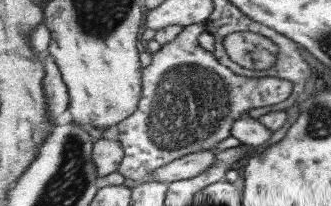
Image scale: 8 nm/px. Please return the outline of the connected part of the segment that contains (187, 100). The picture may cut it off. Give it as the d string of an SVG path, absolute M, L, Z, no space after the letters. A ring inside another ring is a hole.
M204 22L193 24L183 28L183 31L177 36L175 41L168 43L160 48L159 51L153 53L152 62L149 67L143 69L143 89L142 96L137 108L137 111L130 115L126 120L118 123L118 138L122 141L122 146L125 150L124 160L118 169L118 172L125 178L132 179L138 184L152 182L158 179L154 178L154 171L163 167L164 165L174 162L176 159L183 157L187 154L195 153L201 150L215 150L215 145L227 137L231 137L232 127L235 121L243 117L247 117L247 111L255 109L255 107L267 107L267 105L277 105L283 103L285 99L289 99L294 91L295 84L287 79L279 79L277 77L262 77L262 78L249 78L246 75L239 75L234 72L230 66L223 65L212 51L207 51L201 47L199 38L202 33L206 32L206 25Z

